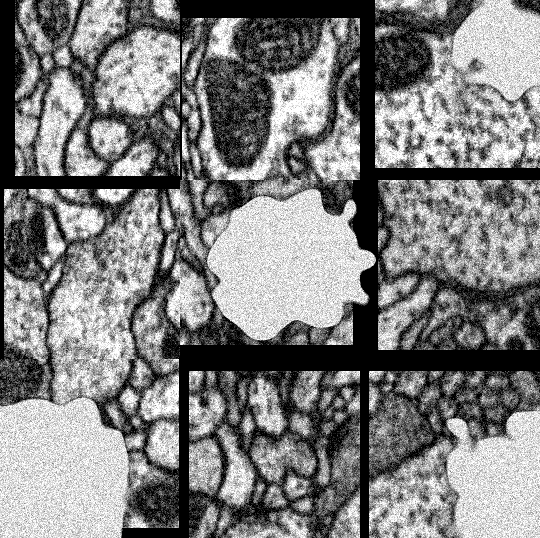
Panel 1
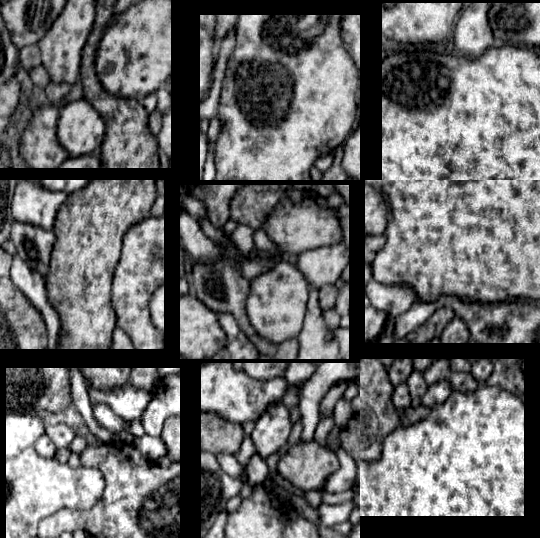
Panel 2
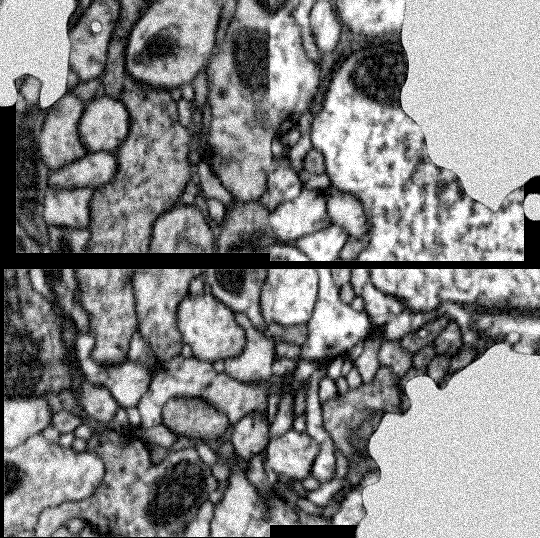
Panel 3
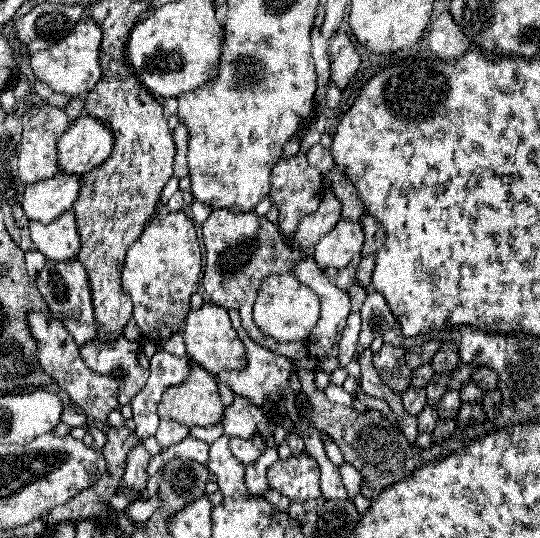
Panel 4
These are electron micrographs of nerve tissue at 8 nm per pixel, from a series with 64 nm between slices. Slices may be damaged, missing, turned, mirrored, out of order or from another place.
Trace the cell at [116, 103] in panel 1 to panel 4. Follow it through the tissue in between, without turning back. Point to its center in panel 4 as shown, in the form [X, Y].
[176, 48]

